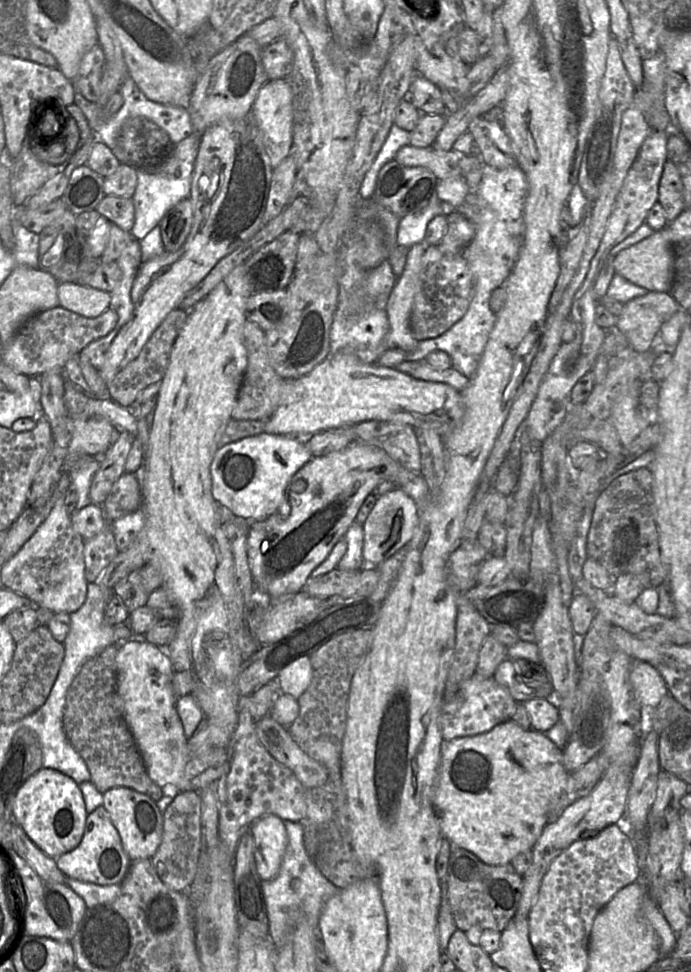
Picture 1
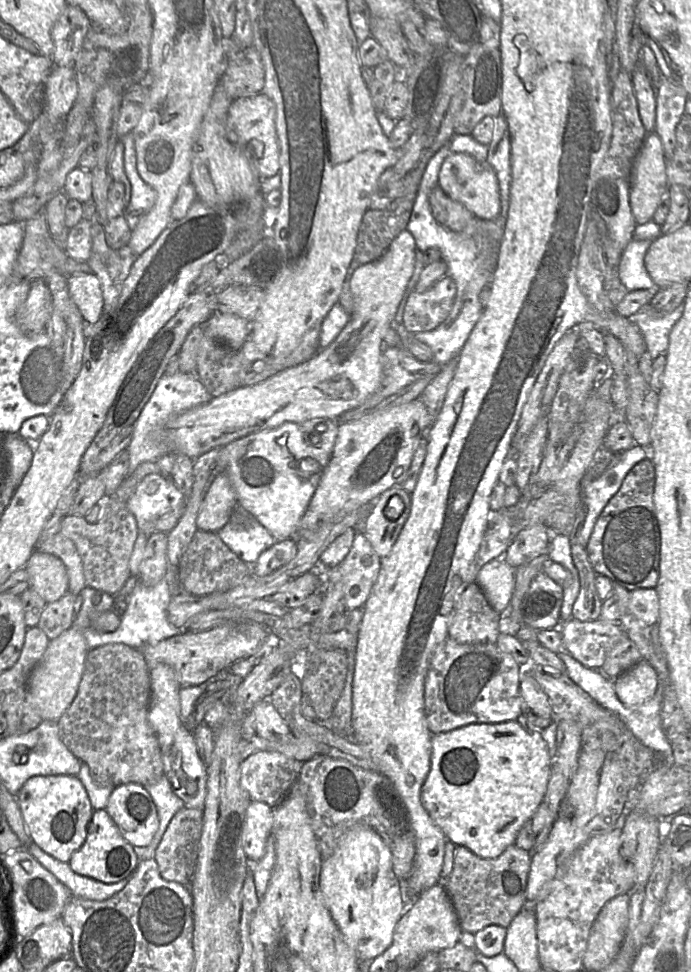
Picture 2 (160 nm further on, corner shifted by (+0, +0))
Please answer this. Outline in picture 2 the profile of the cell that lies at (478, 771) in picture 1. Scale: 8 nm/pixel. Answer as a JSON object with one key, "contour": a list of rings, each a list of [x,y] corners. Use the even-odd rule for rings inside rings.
{"contour":[[[516,721],[475,723],[433,734],[431,741],[431,766],[421,789],[422,806],[455,846],[464,846],[480,858],[499,857],[515,843],[519,830],[533,818],[545,797],[552,759],[541,731],[526,729]]]}

